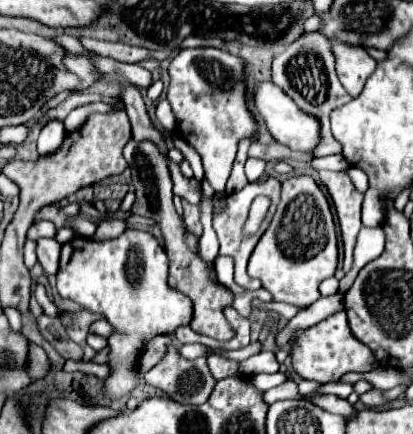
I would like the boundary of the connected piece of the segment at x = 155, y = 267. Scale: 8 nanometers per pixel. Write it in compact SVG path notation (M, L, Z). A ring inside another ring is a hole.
M127 228L115 240L73 236L61 248L57 272L59 294L79 302L89 312L105 316L115 328L115 334L109 338L109 366L113 372L105 380L105 394L109 398L129 396L137 386L137 358L147 340L159 334L174 334L183 322L191 320L193 304L185 294L169 288L167 268L167 254L157 238L135 228Z

